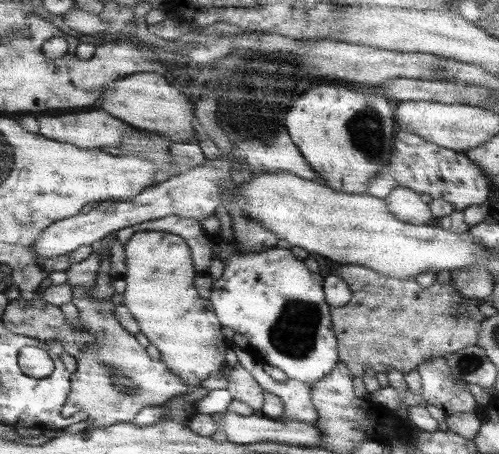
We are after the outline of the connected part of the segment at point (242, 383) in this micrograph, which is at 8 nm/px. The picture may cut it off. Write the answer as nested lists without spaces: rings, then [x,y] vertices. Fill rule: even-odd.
[[[234,367],[232,373],[226,375],[226,381],[228,381],[228,391],[232,393],[234,399],[246,403],[250,409],[254,411],[262,411],[264,405],[266,405],[266,391],[258,385],[256,377],[244,369],[244,367]]]

